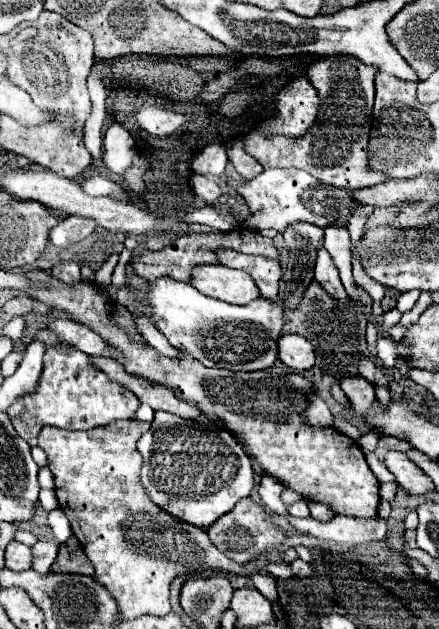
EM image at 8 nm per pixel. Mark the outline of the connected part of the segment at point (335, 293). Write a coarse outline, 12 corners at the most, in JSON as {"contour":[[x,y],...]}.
{"contour":[[324,247],[318,251],[314,279],[336,301],[350,301],[338,269]]}

